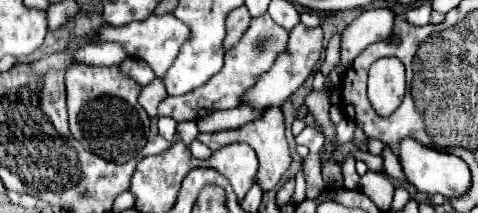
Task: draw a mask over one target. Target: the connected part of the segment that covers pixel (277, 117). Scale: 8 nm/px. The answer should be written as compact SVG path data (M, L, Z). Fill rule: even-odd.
M269 108L265 110L257 120L243 124L235 130L225 130L225 132L213 132L213 134L199 134L197 136L203 144L207 144L211 150L219 150L227 144L235 144L235 142L245 142L249 144L259 158L259 186L263 190L273 190L277 186L277 182L281 180L281 176L287 172L289 164L291 164L291 152L289 152L289 144L285 138L285 126L283 126L283 112L281 108Z

